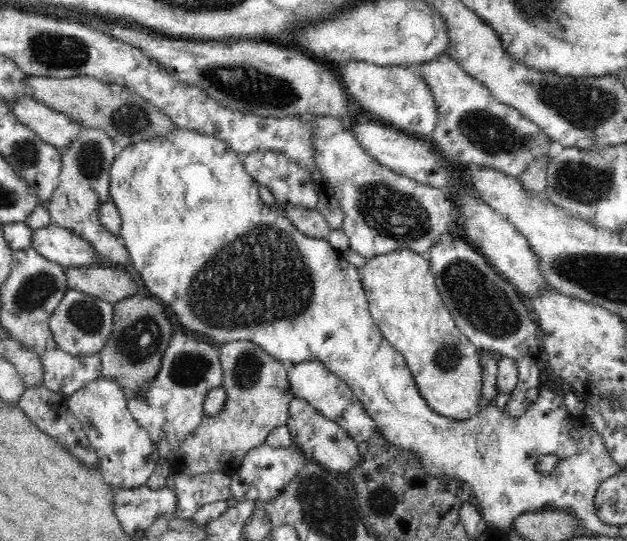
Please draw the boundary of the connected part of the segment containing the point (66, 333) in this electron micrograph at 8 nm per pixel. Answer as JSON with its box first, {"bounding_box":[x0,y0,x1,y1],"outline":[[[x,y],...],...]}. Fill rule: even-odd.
{"bounding_box":[51,290,115,355],"outline":[[[70,290],[51,315],[51,330],[63,350],[75,355],[100,352],[111,339],[115,329],[115,307],[111,302],[79,290]]]}

